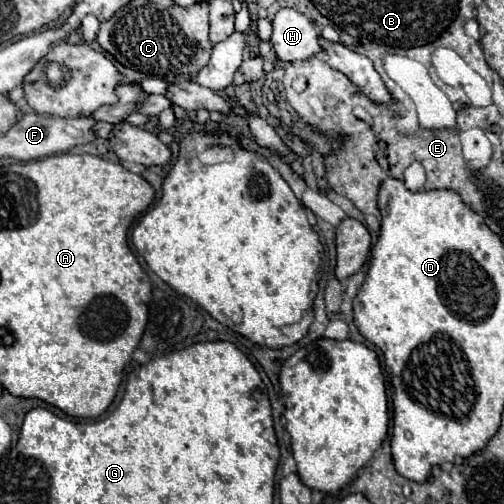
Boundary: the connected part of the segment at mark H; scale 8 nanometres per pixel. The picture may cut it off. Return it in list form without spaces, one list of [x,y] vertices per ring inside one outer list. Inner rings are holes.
[[[282,8],[272,18],[270,42],[276,56],[284,62],[308,60],[322,50],[312,20],[292,8]]]

